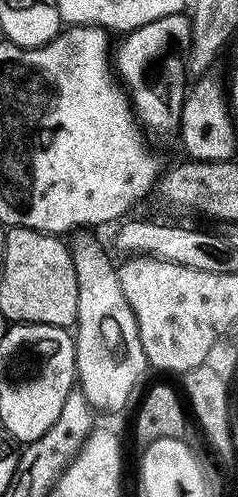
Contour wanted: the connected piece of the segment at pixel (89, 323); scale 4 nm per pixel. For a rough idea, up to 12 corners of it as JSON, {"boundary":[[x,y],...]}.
{"boundary":[[71,234],[76,376],[112,413],[149,372],[117,266]]}

